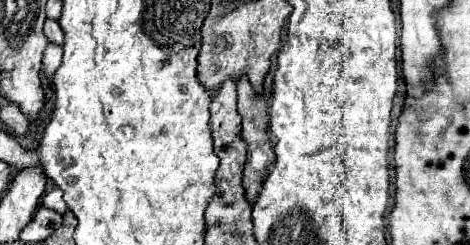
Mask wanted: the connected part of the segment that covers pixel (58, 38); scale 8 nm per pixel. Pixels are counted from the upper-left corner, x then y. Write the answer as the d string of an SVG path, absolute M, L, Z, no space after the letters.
M46 18L46 22L44 22L44 32L46 32L46 38L48 38L48 40L54 40L54 42L58 42L58 44L64 42L64 32L62 32L62 28L60 28L60 24L58 24L56 20Z

